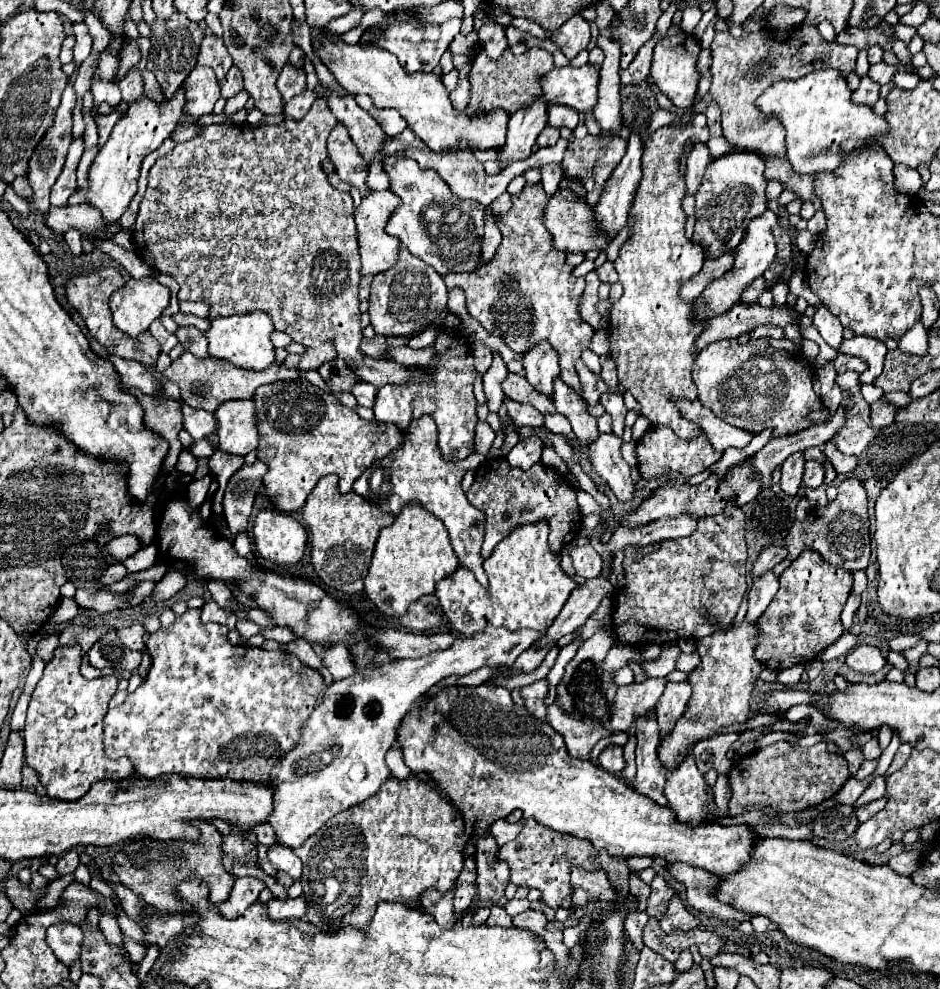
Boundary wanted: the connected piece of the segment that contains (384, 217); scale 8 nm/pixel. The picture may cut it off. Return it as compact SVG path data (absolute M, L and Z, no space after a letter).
M372 191L368 197L362 199L360 207L356 209L356 225L358 225L358 245L360 245L360 257L362 257L362 275L376 275L380 271L390 269L398 261L400 243L396 237L390 237L386 233L386 221L390 221L390 213L394 213L394 207L398 207L398 195L394 191Z

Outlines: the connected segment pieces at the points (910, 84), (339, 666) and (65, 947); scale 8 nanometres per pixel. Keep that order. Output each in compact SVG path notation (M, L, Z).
M899 71L894 76L893 82L897 87L909 90L914 89L918 85L920 80L921 78L916 74Z
M314 645L314 651L318 653L318 657L324 661L324 665L326 665L326 669L330 671L330 675L338 681L338 679L342 679L342 677L350 677L350 675L354 675L356 673L356 667L354 667L354 663L352 663L352 659L350 659L350 655L348 655L348 651L346 651L346 647L342 645L334 645L334 647L330 647L330 649L324 649L324 647L318 647L318 645Z
M70 923L52 925L48 929L46 943L54 951L54 955L70 967L74 961L78 961L78 953L82 951L82 929Z

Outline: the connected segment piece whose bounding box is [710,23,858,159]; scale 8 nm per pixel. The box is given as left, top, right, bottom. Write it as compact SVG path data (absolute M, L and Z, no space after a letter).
M798 25L792 31L758 31L744 35L742 39L734 39L728 33L716 33L712 41L712 85L710 95L716 99L722 111L722 129L724 137L732 147L738 149L754 149L762 155L784 159L786 133L778 119L768 119L758 113L756 97L764 93L776 79L800 79L814 69L833 68L846 77L856 69L858 49L854 45L826 43L814 25Z

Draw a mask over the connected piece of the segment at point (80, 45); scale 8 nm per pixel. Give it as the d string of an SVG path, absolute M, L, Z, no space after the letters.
M74 23L74 37L76 37L76 45L74 45L74 63L76 67L80 67L84 63L84 59L90 55L90 47L92 47L92 37L86 29L84 23Z

